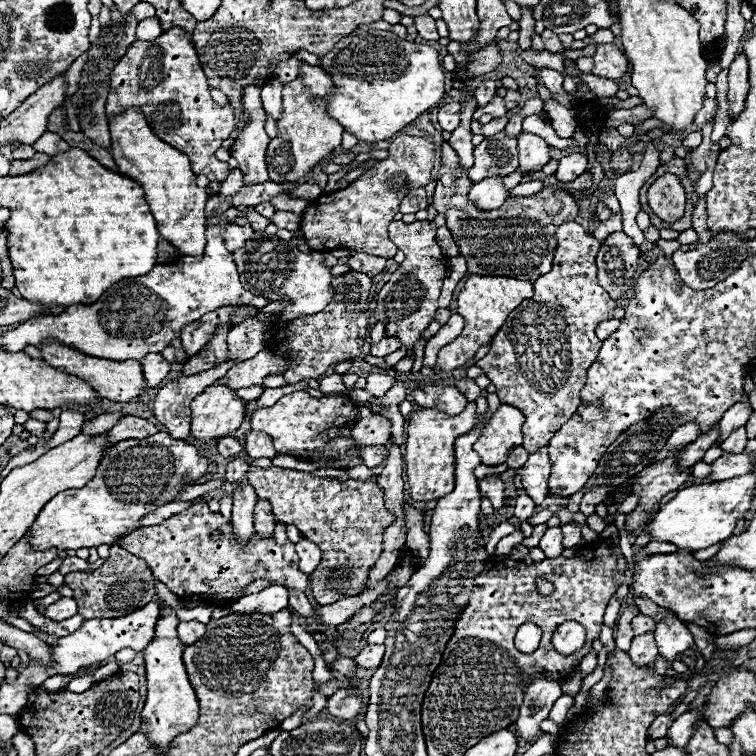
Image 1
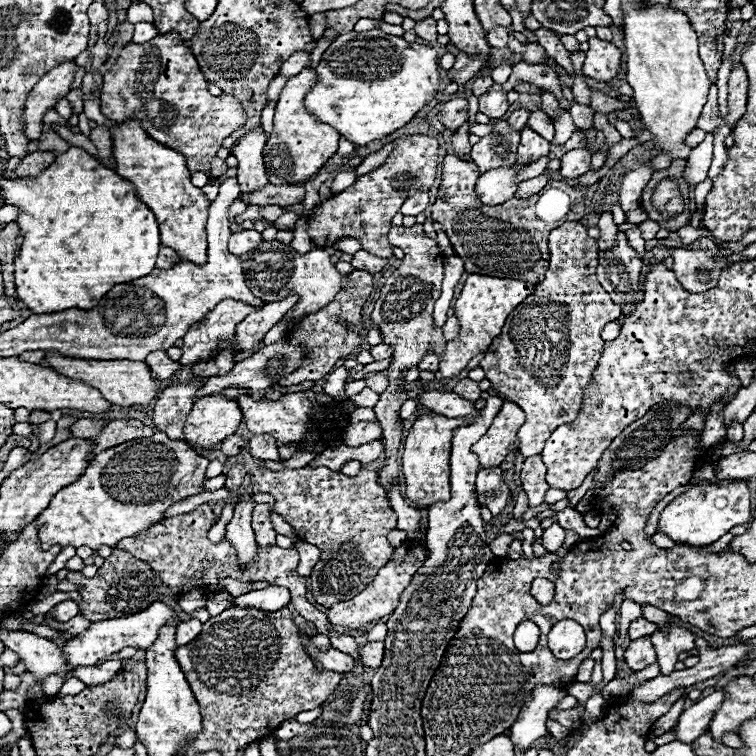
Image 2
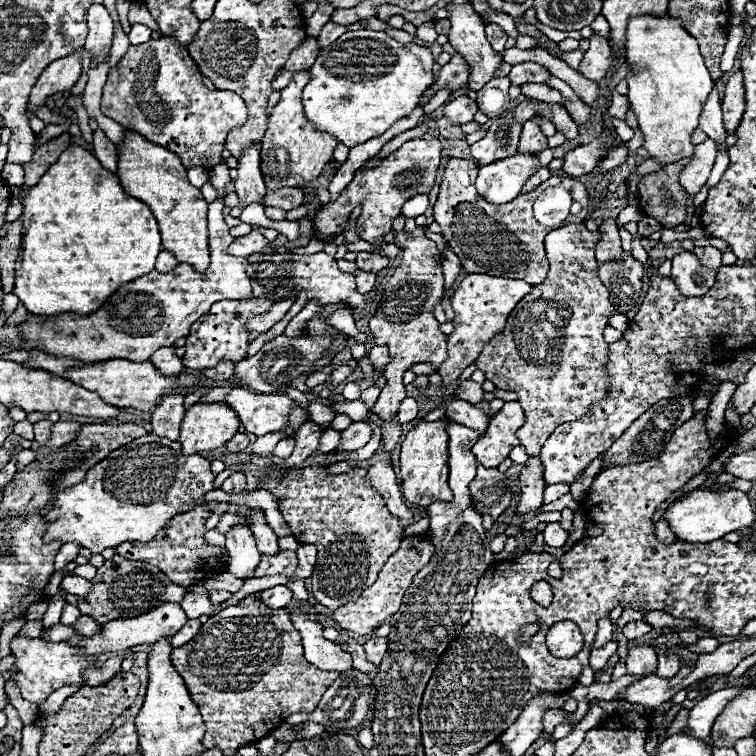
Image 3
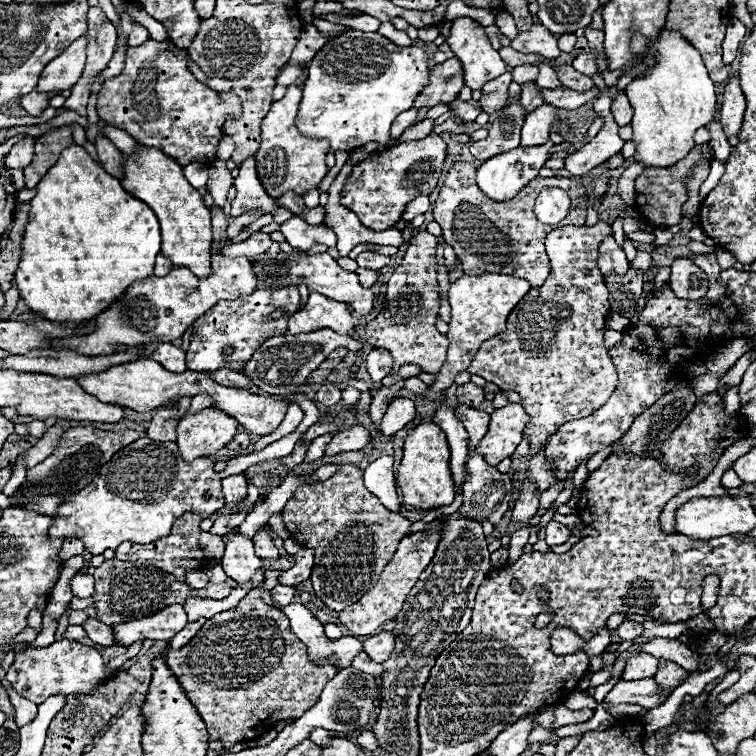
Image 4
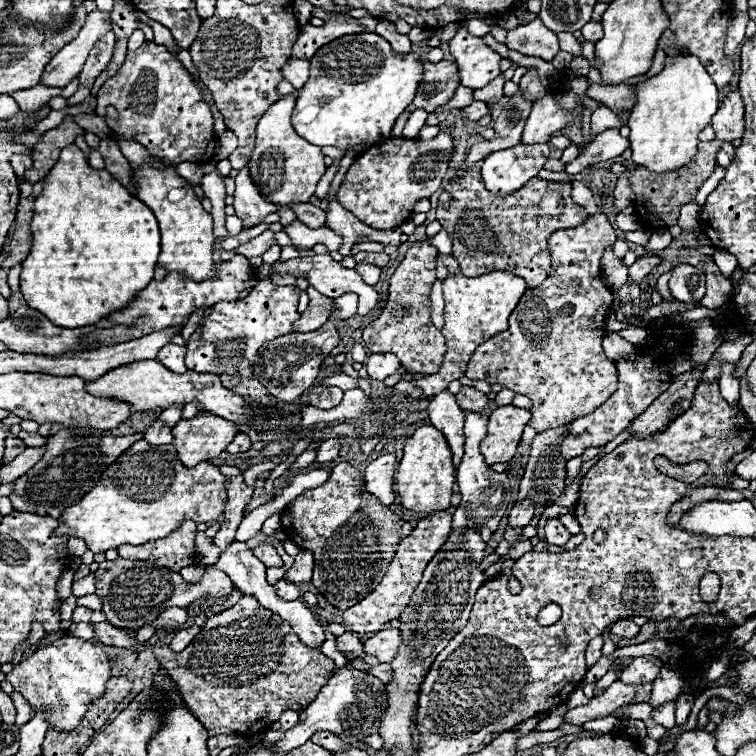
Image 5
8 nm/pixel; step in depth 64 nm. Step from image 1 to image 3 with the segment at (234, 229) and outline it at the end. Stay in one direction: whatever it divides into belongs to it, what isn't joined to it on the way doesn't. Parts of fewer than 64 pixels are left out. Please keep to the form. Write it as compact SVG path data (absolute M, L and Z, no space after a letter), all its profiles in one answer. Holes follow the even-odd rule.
M252 230L250 234L246 236L238 236L234 238L234 242L230 244L228 252L232 256L238 256L238 258L246 258L250 254L256 254L256 252L262 252L270 242L258 232L258 230Z

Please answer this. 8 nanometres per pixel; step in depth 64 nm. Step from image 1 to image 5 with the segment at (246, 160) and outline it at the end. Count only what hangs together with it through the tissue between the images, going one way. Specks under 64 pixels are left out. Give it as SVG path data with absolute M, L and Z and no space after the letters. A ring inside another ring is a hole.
M244 166L236 176L236 192L234 192L234 204L232 204L236 210L236 216L244 220L244 228L256 226L264 216L278 210L276 204L260 196L260 190L254 186L250 178L252 178L250 170L248 166Z

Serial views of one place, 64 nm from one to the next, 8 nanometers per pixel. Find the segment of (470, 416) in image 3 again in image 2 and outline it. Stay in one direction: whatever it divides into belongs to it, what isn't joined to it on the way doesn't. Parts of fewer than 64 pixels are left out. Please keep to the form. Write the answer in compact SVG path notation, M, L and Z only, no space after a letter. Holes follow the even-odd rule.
M428 390L428 392L422 392L418 396L418 400L422 406L426 406L438 414L444 414L448 418L466 418L466 416L478 418L480 416L480 412L472 406L472 402L458 396L456 392Z

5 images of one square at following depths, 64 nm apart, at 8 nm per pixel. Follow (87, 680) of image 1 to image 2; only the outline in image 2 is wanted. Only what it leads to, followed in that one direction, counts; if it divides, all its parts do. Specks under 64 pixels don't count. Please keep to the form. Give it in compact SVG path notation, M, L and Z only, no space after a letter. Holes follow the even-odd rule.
M70 678L68 682L64 682L64 686L62 686L62 690L58 692L58 696L66 696L66 694L76 696L76 694L80 694L84 688L86 688L86 684L84 684L82 680L78 680L78 678Z

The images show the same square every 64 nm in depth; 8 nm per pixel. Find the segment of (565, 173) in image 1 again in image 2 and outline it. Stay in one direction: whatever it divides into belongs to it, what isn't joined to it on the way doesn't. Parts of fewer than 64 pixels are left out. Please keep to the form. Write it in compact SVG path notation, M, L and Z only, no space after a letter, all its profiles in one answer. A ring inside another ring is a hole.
M578 148L578 150L570 150L562 156L562 166L560 166L560 176L564 180L574 180L578 176L582 176L584 172L590 170L590 152L586 148Z

